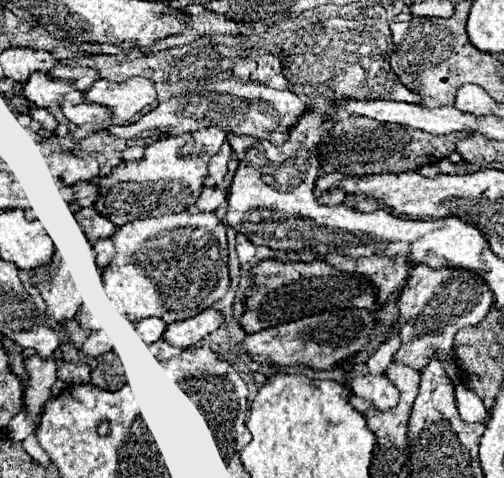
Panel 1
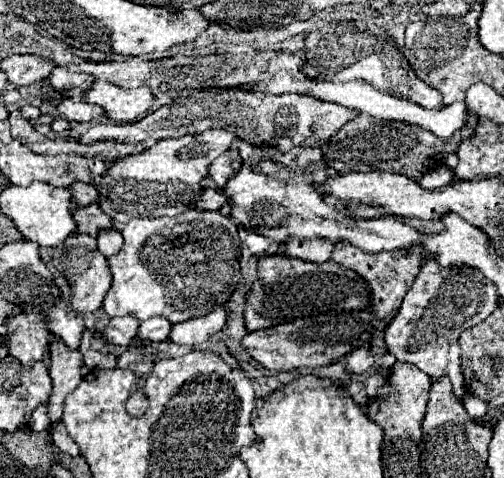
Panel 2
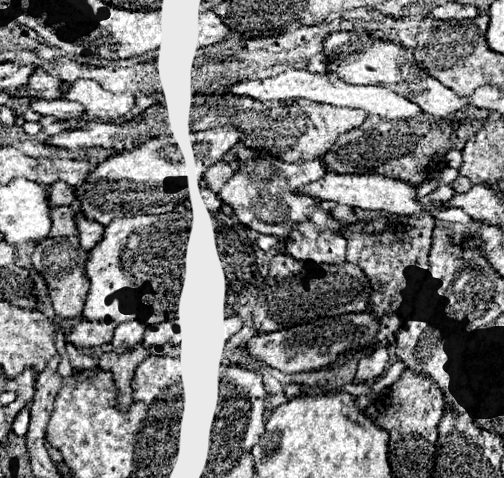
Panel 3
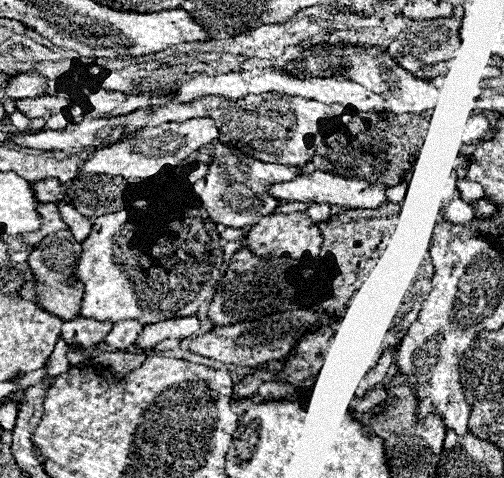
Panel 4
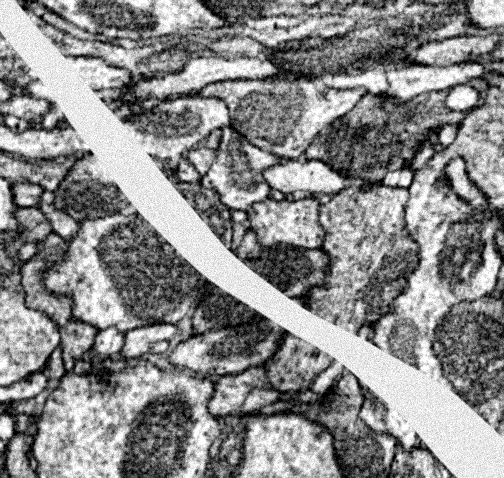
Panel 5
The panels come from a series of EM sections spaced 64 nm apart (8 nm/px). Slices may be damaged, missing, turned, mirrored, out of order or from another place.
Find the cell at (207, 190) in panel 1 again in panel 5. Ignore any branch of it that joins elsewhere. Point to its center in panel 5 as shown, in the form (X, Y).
(187, 172)

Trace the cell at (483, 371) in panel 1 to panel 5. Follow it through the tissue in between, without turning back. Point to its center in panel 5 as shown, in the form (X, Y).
(497, 366)

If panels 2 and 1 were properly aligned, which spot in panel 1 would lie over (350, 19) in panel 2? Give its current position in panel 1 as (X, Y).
(333, 24)

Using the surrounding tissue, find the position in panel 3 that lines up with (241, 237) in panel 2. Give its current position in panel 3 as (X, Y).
(253, 238)

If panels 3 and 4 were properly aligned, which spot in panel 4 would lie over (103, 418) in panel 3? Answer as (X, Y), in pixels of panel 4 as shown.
(96, 412)

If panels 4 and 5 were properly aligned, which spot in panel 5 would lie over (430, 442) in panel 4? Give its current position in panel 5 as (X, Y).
(383, 442)

